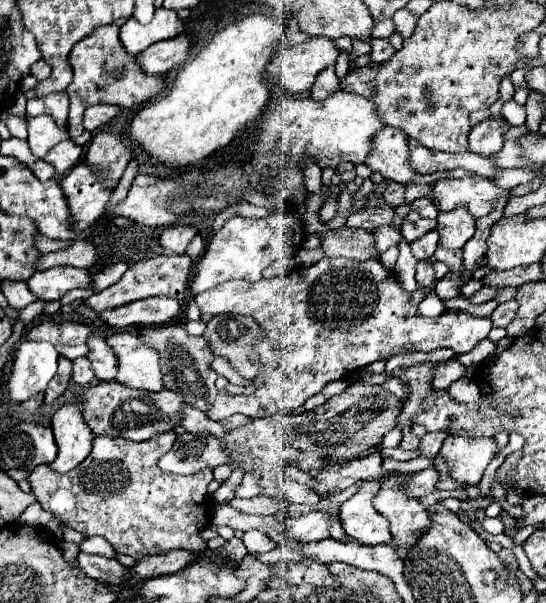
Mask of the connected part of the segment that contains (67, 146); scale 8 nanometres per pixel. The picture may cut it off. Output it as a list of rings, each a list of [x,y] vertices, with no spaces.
[[[65,139],[63,143],[57,143],[43,159],[51,163],[59,175],[65,175],[81,159],[81,153],[83,153],[81,145],[73,143],[71,139]]]

